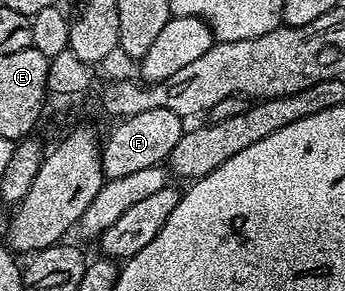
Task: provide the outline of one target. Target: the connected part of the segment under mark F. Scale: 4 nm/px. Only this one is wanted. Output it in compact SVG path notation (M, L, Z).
M159 108L158 110L142 110L142 114L125 116L120 124L102 140L100 161L105 177L109 180L122 178L126 174L134 174L138 170L146 170L146 166L163 165L168 159L170 150L178 146L178 138L186 131L185 121L174 110Z

